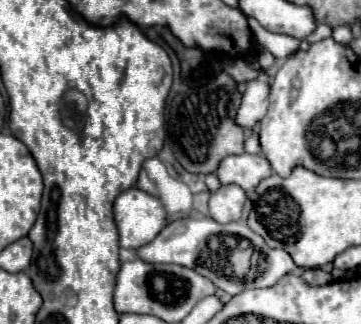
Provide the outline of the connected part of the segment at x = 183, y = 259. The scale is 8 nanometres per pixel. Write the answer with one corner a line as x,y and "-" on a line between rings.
185,217
185,219
177,219
177,221
167,223
167,225
161,229
161,233
159,233
151,243
147,243
147,245
143,245
143,247
137,249
137,255
139,255
143,261
147,261
147,263
175,263
175,265
183,265
183,267
195,269
195,271
201,273
203,277
211,279
211,281
213,281
219,289
223,289
225,293
237,295
237,293
241,293
243,289
247,289
249,283
231,281
231,279
223,277
223,275
217,275
215,271
207,269
205,265
197,263
197,259
199,259
203,247
207,245
207,239
209,239
211,235
219,235
219,233
231,233
231,235
249,239
249,241
253,243
253,247
267,247
265,241
263,241
263,237
257,235
257,233
253,233
245,223
239,223
239,221
235,221
235,223
217,223
217,221
211,219
211,217
201,217
201,219
197,219
197,217

